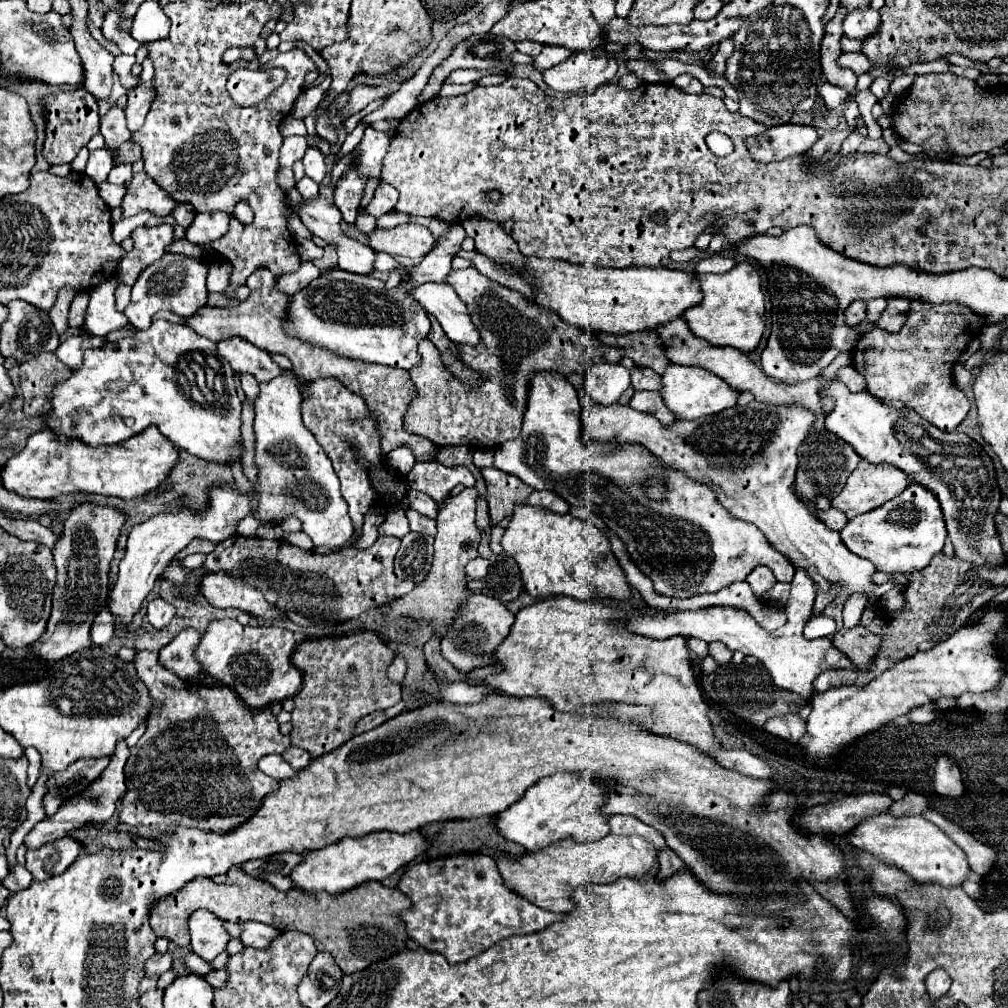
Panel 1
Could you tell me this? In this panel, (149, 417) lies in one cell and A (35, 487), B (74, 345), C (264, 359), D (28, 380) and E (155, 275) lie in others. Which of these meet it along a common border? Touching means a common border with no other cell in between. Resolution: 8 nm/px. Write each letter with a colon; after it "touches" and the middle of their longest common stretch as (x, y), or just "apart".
A: touches (115, 443)
B: touches (81, 361)
C: touches (224, 359)
D: touches (50, 390)
E: touches (146, 328)

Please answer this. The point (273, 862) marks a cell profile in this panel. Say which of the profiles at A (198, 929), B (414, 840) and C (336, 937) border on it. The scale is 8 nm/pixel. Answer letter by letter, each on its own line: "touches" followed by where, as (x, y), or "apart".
A: apart
B: touches (295, 868)
C: touches (265, 880)

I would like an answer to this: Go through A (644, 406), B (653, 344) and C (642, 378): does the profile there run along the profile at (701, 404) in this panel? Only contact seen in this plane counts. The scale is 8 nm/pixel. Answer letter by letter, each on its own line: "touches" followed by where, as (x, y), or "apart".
A: touches (668, 406)
B: touches (664, 369)
C: touches (661, 383)

